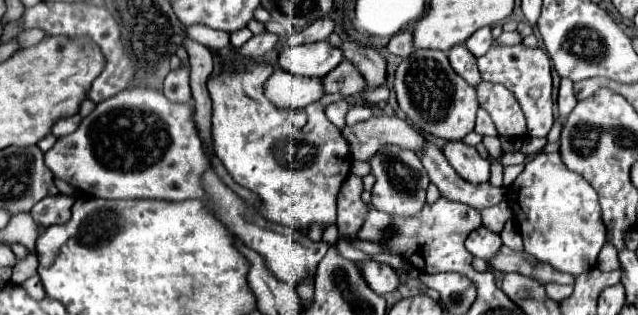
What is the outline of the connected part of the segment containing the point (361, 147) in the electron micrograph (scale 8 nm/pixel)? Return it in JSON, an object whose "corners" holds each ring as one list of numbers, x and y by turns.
{"corners":[[389,115,371,117,355,125,345,125,341,129,341,135,349,145,351,157,361,161,373,157,373,153,377,153,385,143,397,143,411,151,419,149,425,143,425,137,417,133,407,121]]}

